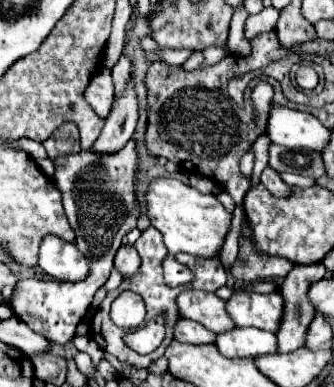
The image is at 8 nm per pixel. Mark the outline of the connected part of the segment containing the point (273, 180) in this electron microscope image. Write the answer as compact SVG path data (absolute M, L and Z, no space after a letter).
M267 166L265 170L263 170L263 174L261 174L261 184L275 196L275 198L287 198L293 190L291 190L291 186L287 186L281 178L279 178L279 174L275 172L275 170L271 170L271 166Z

